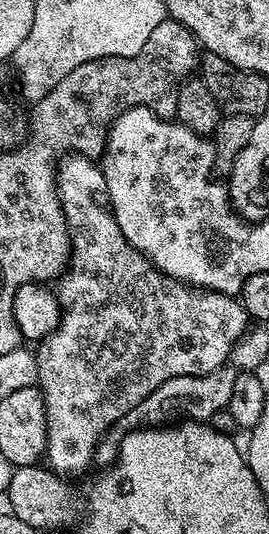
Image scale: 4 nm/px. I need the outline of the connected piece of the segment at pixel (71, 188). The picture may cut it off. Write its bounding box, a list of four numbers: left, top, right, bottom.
[36,172,250,478]

